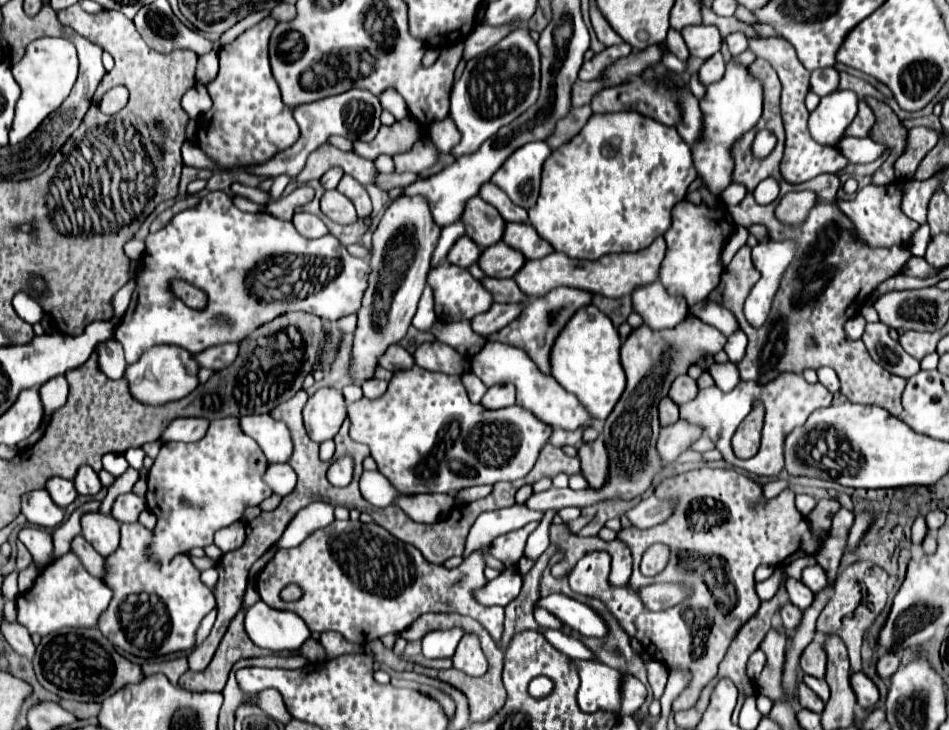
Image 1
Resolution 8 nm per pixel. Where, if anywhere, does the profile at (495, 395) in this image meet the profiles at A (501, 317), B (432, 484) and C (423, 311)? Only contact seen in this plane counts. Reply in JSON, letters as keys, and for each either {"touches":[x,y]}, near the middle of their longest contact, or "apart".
{"A":"apart","B":{"touches":[496,408]},"C":"apart"}

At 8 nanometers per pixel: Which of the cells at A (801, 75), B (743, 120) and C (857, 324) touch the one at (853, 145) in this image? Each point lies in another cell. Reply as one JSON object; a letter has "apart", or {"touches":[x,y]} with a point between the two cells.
{"A":{"touches":[842,153]},"B":"apart","C":"apart"}

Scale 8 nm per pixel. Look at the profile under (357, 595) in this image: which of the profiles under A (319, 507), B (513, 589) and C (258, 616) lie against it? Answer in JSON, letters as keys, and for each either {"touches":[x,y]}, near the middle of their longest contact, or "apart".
{"A":{"touches":[306,537]},"B":{"touches":[484,604]},"C":{"touches":[288,610]}}

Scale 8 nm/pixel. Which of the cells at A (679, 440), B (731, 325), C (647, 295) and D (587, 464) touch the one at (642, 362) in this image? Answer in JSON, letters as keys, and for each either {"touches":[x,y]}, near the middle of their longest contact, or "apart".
{"A":{"touches":[656,445]},"B":{"touches":[711,325]},"C":{"touches":[664,328]},"D":{"touches":[607,465]}}

